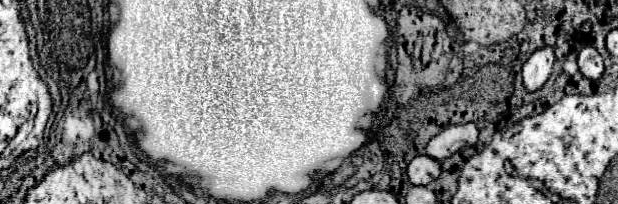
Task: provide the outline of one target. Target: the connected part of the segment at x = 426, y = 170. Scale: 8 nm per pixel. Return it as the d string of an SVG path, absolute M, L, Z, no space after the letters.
M417 155L407 167L407 175L413 185L429 185L441 175L441 165L429 155Z

